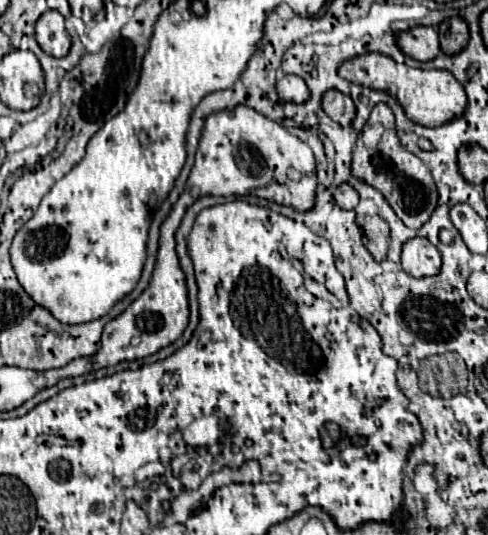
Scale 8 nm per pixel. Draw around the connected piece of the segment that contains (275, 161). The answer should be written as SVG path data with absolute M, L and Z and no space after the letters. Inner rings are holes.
M244 105L214 113L206 119L196 151L196 163L188 179L188 189L198 187L200 197L252 195L296 211L310 211L316 185L316 161L312 149L276 121Z

